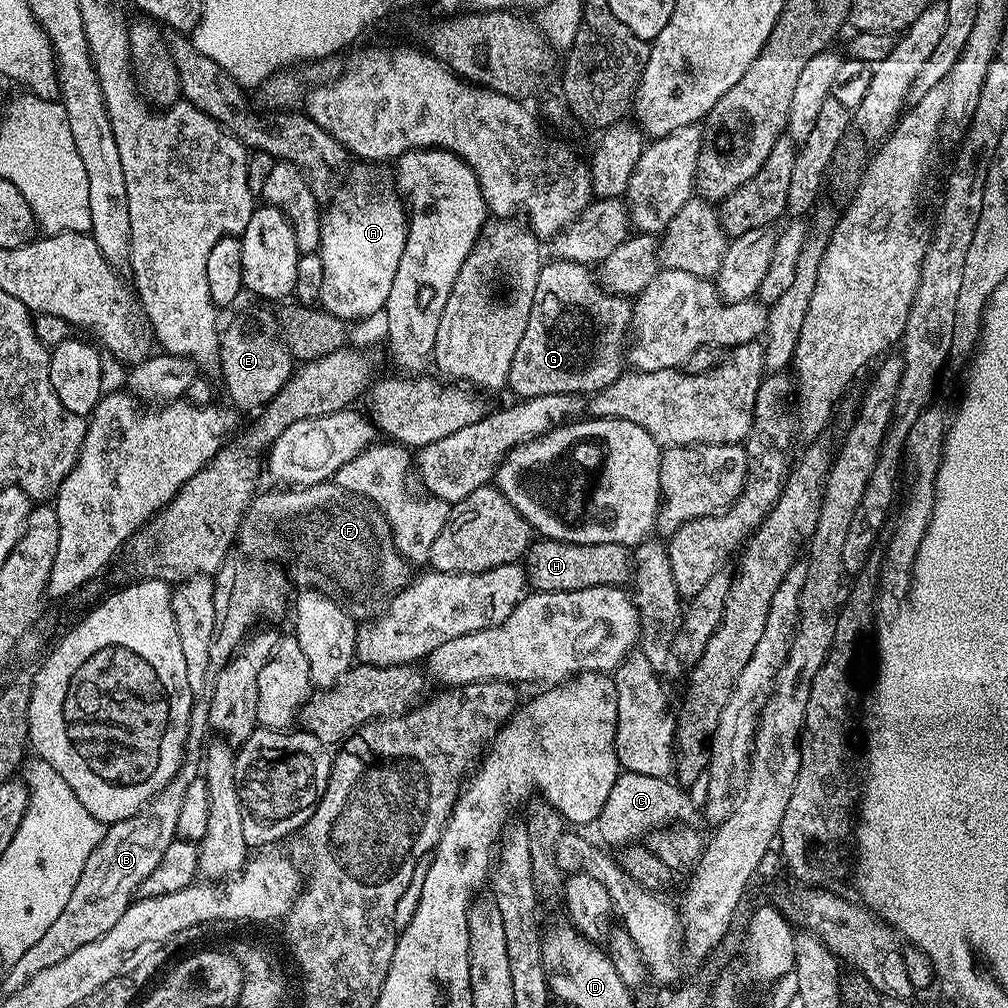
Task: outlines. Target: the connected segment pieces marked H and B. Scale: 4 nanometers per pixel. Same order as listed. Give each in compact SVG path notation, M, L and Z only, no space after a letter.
M547 538L533 539L528 545L526 571L537 592L569 592L590 586L624 586L634 576L634 556L623 544L571 544Z
M196 702L192 705L190 722L188 723L187 741L184 743L184 760L180 764L171 782L155 795L130 818L109 825L99 837L95 850L87 856L83 864L82 874L75 883L70 901L66 902L62 914L50 922L46 934L18 958L7 969L8 977L4 980L4 992L17 992L30 977L38 974L38 970L46 970L46 966L54 966L62 962L69 954L74 954L78 946L86 946L86 942L94 942L94 938L102 938L106 930L111 930L126 914L129 905L135 899L142 882L150 876L158 866L162 855L177 839L177 822L180 820L182 800L189 790L190 784L199 779L202 772L204 747L209 739L208 705Z

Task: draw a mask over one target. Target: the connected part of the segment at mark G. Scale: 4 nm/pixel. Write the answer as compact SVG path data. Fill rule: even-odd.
M552 258L545 263L538 274L538 286L534 290L534 302L530 306L530 322L526 322L526 334L522 334L522 342L518 342L518 350L514 353L514 362L510 362L510 374L507 387L512 388L513 397L529 400L535 396L546 394L595 394L601 389L613 384L626 368L626 337L632 326L633 301L627 296L616 296L613 292L605 292L599 279L594 275L593 269L586 264L579 264L570 260Z

